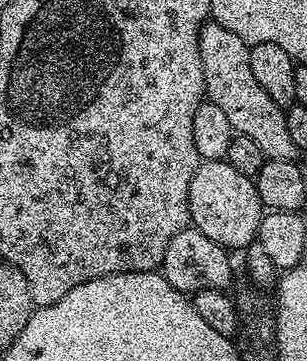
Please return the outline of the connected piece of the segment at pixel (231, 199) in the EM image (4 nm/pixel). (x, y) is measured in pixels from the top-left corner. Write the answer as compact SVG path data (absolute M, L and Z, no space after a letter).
M227 159L201 162L194 178L190 178L188 218L191 227L226 249L247 249L257 239L260 219L265 211L258 198L255 179L246 174L238 174L238 170L234 170Z

